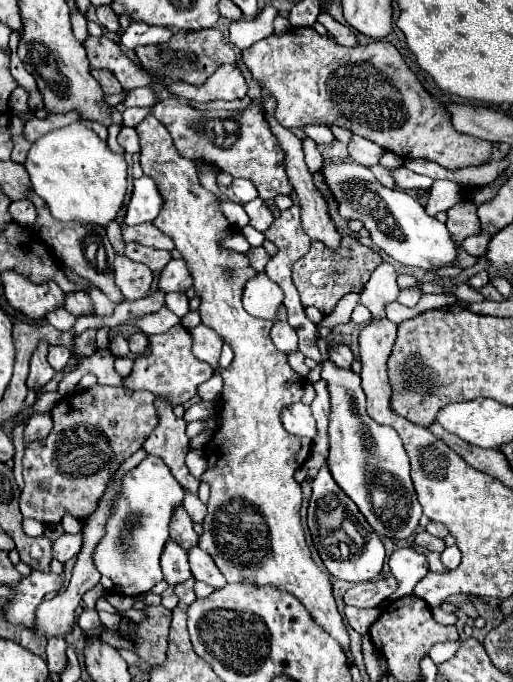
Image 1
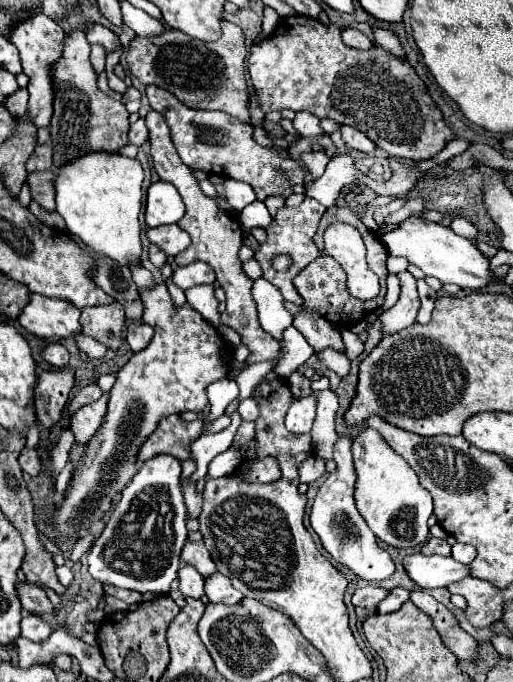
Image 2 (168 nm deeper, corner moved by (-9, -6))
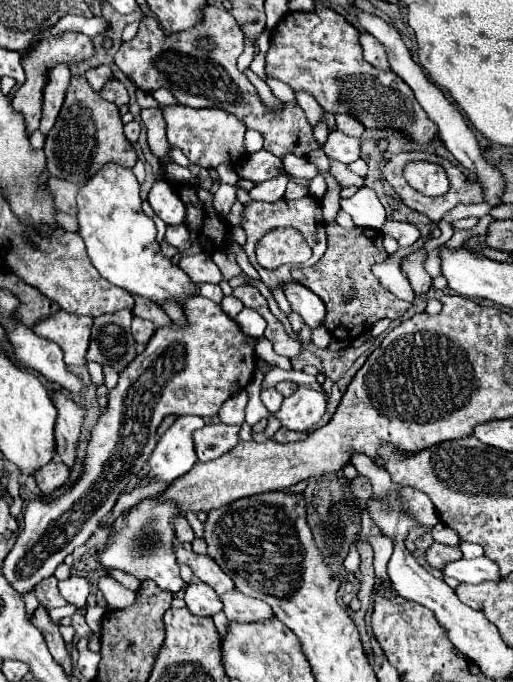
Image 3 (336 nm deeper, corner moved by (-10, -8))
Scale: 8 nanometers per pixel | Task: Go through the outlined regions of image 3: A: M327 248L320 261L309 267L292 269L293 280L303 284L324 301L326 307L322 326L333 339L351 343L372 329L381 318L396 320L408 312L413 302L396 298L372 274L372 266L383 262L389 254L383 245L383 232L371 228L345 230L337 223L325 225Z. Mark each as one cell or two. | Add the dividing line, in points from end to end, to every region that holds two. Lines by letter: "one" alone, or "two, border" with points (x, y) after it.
A: one

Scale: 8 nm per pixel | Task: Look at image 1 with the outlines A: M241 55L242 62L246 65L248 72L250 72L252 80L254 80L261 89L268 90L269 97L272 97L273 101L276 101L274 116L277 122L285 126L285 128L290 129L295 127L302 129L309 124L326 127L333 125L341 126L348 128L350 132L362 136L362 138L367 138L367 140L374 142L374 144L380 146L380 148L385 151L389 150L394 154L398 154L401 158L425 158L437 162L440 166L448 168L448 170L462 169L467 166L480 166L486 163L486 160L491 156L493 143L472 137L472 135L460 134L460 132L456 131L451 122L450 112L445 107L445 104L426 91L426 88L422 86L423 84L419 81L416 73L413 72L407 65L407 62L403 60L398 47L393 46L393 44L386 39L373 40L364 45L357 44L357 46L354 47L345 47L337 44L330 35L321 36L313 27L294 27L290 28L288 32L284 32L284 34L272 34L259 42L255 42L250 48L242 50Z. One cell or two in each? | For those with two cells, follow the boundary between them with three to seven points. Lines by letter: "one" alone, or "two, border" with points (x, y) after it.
A: one

